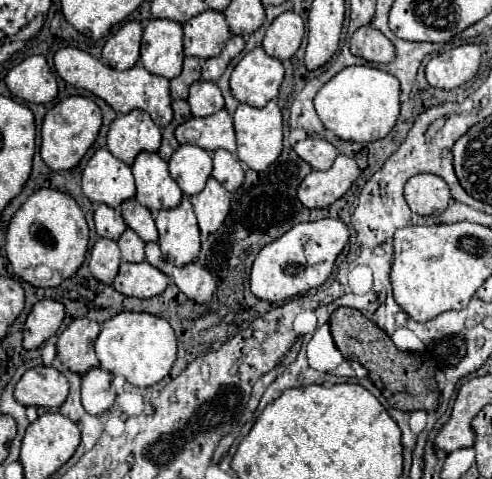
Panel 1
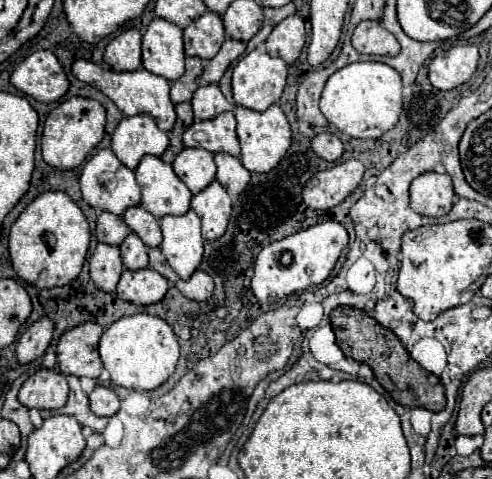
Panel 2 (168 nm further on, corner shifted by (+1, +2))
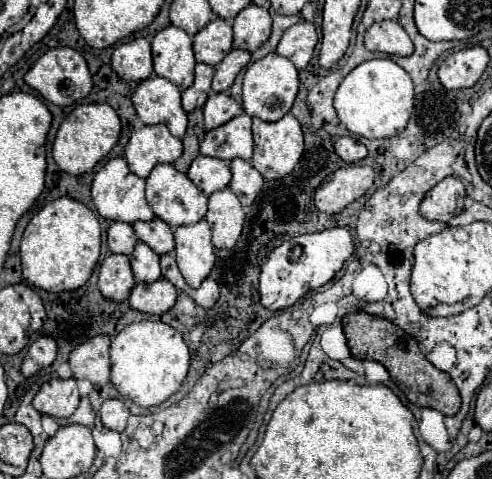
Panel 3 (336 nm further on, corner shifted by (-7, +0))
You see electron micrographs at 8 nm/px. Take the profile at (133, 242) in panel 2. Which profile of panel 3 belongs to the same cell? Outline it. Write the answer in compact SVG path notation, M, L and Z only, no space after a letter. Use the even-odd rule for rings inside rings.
M138 242L134 252L130 254L132 262L132 272L136 282L152 282L160 278L160 256L144 242Z

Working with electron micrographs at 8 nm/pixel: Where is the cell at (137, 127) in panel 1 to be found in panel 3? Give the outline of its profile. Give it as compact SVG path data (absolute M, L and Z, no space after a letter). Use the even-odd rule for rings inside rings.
M154 124L138 128L130 134L124 158L136 176L148 178L150 170L156 164L172 164L180 156L180 152L180 138L172 136L164 124Z

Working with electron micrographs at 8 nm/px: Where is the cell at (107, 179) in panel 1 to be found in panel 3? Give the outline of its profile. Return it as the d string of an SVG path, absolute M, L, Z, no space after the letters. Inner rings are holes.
M122 156L110 158L94 176L92 182L92 202L102 218L108 220L120 220L134 224L136 220L152 220L154 212L150 210L146 196L144 196L144 180L130 172L126 160Z

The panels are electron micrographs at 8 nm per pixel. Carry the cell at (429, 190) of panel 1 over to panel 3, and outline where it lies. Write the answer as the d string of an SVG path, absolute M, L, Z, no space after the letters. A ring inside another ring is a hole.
M446 176L432 190L428 190L428 194L420 204L420 214L426 220L448 222L462 210L464 198L466 192L462 180L458 176Z

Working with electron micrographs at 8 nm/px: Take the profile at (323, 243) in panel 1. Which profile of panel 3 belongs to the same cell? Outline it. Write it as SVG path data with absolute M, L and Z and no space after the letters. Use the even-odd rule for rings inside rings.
M326 228L322 232L296 236L272 250L260 272L260 302L268 310L284 310L302 298L308 290L328 284L342 264L352 256L354 240L348 228Z

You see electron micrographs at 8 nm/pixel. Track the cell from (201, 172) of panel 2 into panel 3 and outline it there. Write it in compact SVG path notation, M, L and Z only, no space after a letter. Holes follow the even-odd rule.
M198 156L190 168L188 168L188 178L206 194L210 196L216 190L222 190L230 184L230 168L226 166L224 160L220 158L210 158L210 156Z

